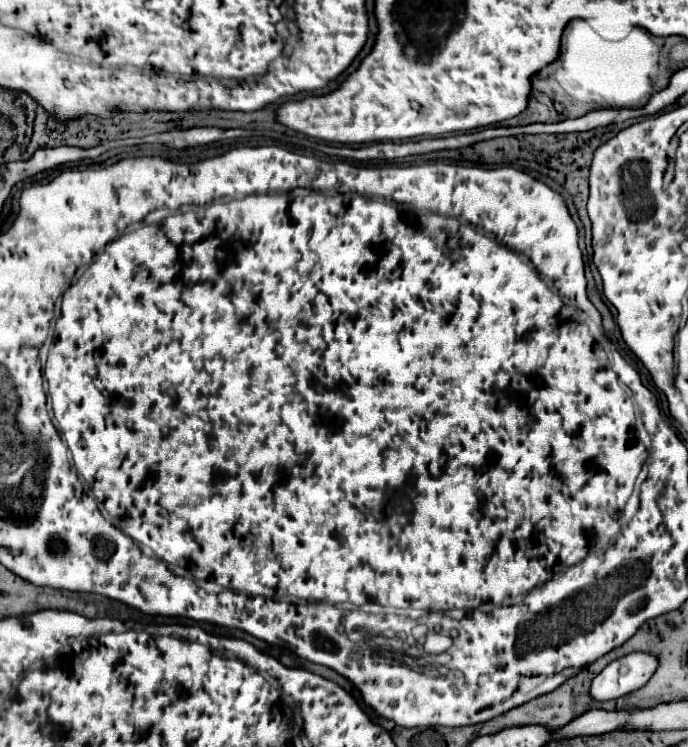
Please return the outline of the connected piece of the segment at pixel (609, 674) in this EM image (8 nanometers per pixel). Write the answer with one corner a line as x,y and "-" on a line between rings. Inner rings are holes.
631,653
609,663
591,685
591,695
597,701
623,697
643,687
657,669
657,659
647,653

